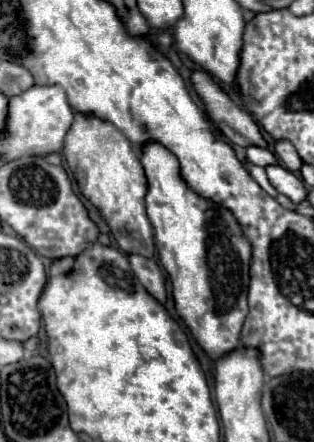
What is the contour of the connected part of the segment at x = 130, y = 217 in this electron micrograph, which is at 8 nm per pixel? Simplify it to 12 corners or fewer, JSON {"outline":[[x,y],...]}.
{"outline":[[76,114],[62,156],[120,250],[152,258],[138,152]]}

